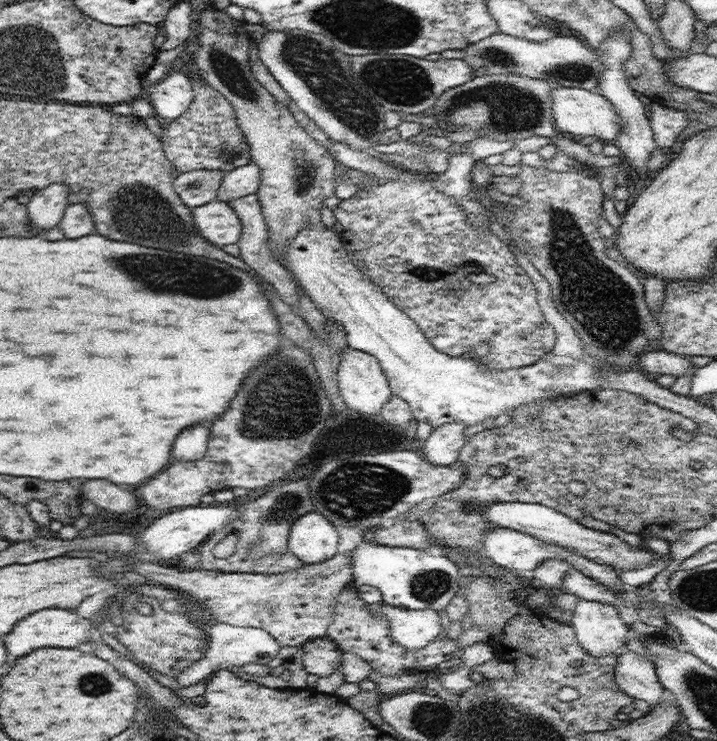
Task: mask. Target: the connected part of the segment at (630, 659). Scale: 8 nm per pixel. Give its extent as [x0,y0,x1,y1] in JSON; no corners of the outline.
[615,649,665,705]

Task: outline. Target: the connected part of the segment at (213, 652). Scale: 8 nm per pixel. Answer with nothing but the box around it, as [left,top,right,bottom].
[174,622,281,688]

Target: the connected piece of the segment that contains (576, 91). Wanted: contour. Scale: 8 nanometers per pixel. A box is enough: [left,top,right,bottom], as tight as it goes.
[552,87,621,140]

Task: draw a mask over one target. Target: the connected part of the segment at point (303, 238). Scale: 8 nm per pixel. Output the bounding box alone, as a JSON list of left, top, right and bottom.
[278,222,604,430]

